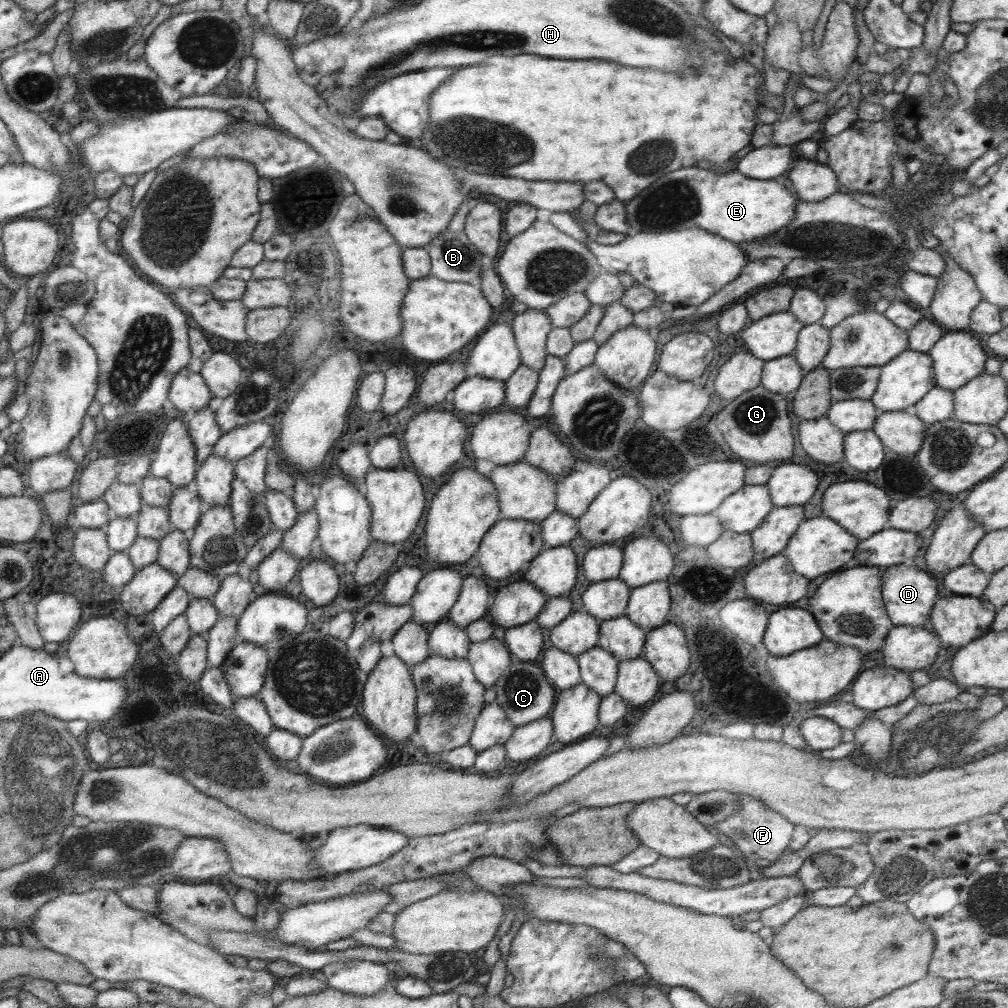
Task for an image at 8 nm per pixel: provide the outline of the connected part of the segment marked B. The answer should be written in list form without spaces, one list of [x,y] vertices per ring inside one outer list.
[[[445,230],[423,248],[431,258],[431,275],[445,282],[480,284],[487,261],[463,232]]]

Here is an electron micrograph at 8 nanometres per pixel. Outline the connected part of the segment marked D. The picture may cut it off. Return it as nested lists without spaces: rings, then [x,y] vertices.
[[[902,563],[883,568],[881,593],[887,613],[896,626],[924,626],[930,620],[934,603],[938,600],[938,585],[934,576],[927,570]]]

